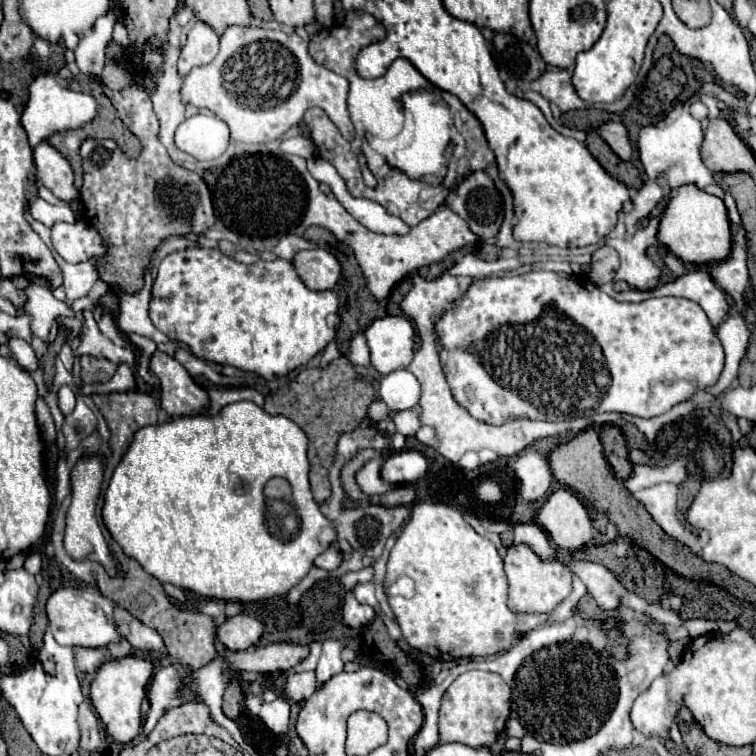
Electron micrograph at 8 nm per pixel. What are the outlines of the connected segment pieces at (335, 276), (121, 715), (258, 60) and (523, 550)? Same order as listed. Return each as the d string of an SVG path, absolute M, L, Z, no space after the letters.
M321 248L297 252L293 258L293 266L303 284L311 290L331 290L341 276L337 258Z
M127 656L121 660L111 660L103 664L95 680L91 682L91 702L101 716L107 732L117 744L129 744L133 738L139 736L141 728L141 702L145 698L145 688L151 678L153 666L149 660L137 658L137 656Z
M231 26L227 28L227 32L221 34L221 50L215 56L215 60L207 66L193 68L183 78L181 100L183 104L191 104L195 108L209 108L211 112L215 112L215 116L219 116L229 126L231 138L243 142L277 140L291 126L303 120L305 110L317 106L328 112L330 120L337 126L341 135L351 142L355 137L355 130L347 112L347 90L349 82L343 76L315 64L307 52L307 42L297 34L285 34L281 30L265 30L257 26L247 26L247 28Z
M527 544L511 546L505 556L505 574L509 580L509 608L513 612L541 614L555 610L571 594L571 570L557 562L543 562Z

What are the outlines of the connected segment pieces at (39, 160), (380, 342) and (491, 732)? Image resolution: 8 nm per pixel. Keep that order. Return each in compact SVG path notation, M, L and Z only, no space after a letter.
M43 140L33 150L33 160L37 178L45 188L49 188L57 198L65 202L77 198L77 190L73 186L73 168L57 148L51 148L51 144Z
M385 316L375 320L365 330L365 338L371 352L371 364L381 376L407 368L413 360L415 332L405 316Z
M471 670L461 674L443 694L439 708L439 736L443 742L459 742L471 748L489 748L505 730L511 708L511 688L493 672Z

